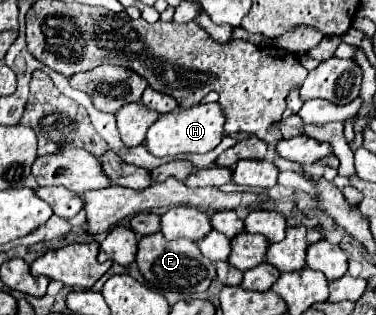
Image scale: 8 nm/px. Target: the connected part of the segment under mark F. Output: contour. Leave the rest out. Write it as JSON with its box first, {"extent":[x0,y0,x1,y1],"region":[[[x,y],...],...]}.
{"extent":[137,232,215,294],"region":[[[161,232],[139,240],[137,266],[139,266],[139,272],[145,276],[145,280],[151,284],[151,288],[155,288],[157,292],[197,294],[197,292],[205,292],[211,280],[215,278],[215,264],[199,252],[195,242],[187,238],[165,240]]]}

